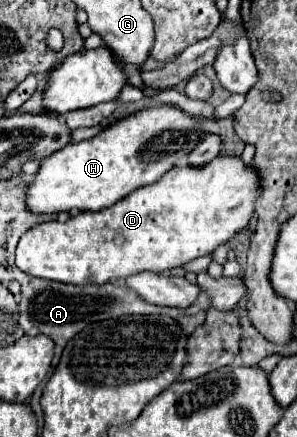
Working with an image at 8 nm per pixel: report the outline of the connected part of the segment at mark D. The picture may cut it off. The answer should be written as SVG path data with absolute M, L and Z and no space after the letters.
M217 156L203 168L175 166L171 172L167 172L167 176L163 176L163 180L135 190L131 196L125 196L111 208L99 212L81 212L63 224L57 220L41 222L27 230L17 246L17 268L37 278L75 286L105 284L139 272L161 274L175 266L183 266L189 260L211 254L219 244L229 242L235 234L239 234L255 212L259 190L259 176L237 156Z

